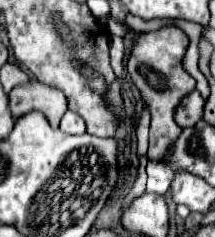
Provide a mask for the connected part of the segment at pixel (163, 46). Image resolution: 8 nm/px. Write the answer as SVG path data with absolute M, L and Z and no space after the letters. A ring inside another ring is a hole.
M163 26L155 32L145 32L137 38L133 52L127 60L127 72L135 86L141 90L141 96L149 102L151 112L151 136L149 136L149 152L147 156L151 160L165 158L165 150L177 134L181 134L181 128L175 124L173 114L179 102L195 90L195 80L183 70L181 60L189 46L187 34L177 26Z

